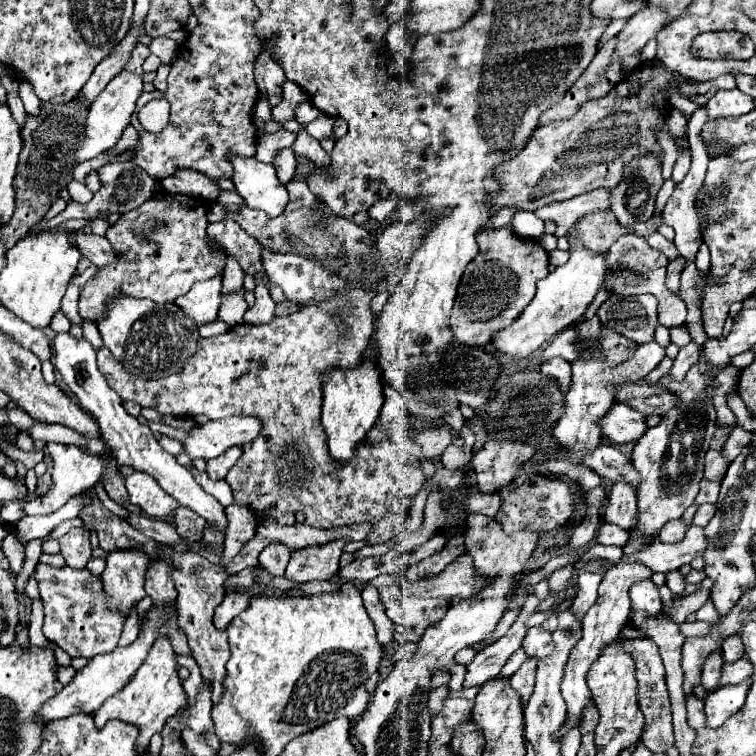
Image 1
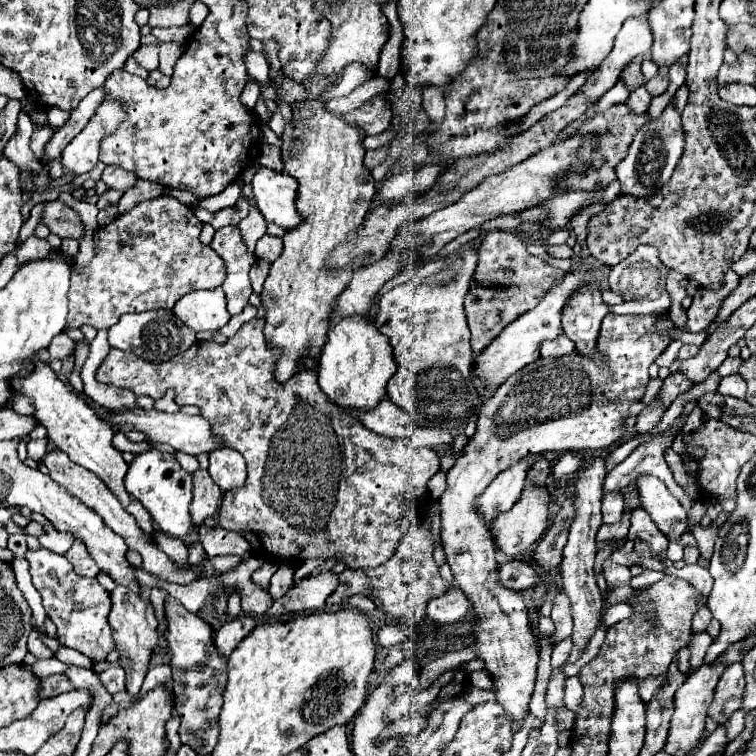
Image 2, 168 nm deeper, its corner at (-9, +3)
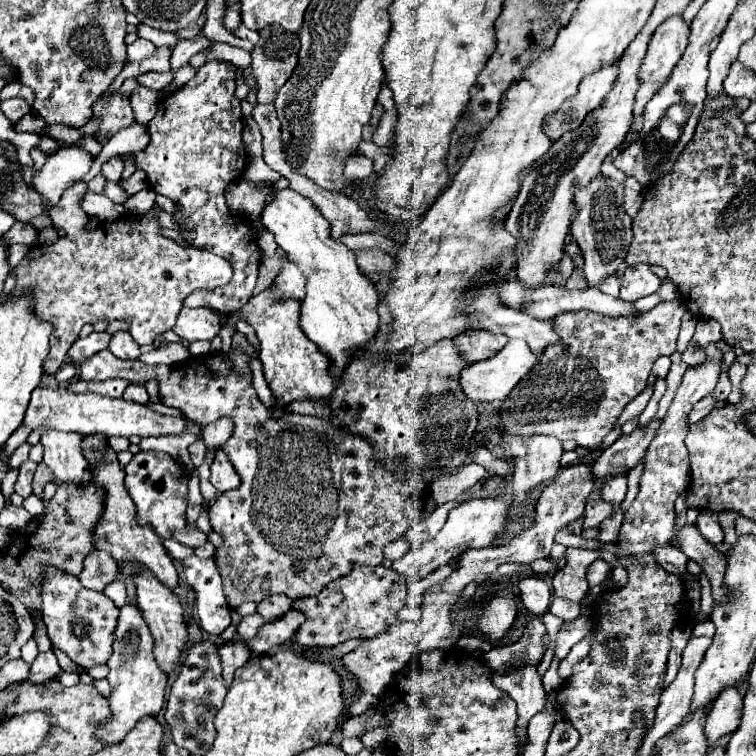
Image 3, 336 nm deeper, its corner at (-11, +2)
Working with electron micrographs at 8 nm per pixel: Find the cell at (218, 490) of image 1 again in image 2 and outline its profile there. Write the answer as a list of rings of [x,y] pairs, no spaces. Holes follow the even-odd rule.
[[[176,451],[176,455],[174,455],[174,457],[176,457],[176,459],[178,459],[178,463],[180,463],[186,471],[190,471],[190,473],[194,473],[194,471],[198,471],[198,469],[200,469],[198,459],[196,459],[194,455],[186,455],[186,453]]]

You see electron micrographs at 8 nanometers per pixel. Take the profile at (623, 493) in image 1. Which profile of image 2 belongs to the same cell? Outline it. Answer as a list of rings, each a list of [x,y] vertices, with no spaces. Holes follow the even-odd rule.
[[[642,507],[630,511],[630,529],[626,539],[634,541],[634,549],[642,555],[660,555],[668,547],[668,537],[654,525]]]

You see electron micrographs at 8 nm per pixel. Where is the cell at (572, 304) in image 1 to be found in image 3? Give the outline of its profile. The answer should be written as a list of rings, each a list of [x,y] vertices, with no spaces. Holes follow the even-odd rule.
[[[510,340],[496,356],[484,360],[484,362],[466,366],[460,374],[460,386],[466,394],[466,398],[472,402],[488,404],[494,400],[504,400],[510,394],[510,390],[520,382],[520,378],[524,378],[532,370],[534,364],[536,364],[536,356],[532,354],[532,350],[528,346],[524,346],[524,340]]]

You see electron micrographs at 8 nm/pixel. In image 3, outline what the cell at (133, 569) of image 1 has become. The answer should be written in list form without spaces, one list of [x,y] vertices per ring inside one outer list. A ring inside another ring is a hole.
[[[126,604],[120,608],[120,618],[116,626],[116,642],[112,646],[112,656],[108,658],[108,676],[110,682],[110,696],[108,704],[112,710],[112,716],[96,726],[96,740],[100,740],[104,746],[112,746],[124,740],[124,736],[136,726],[136,722],[144,716],[158,716],[164,704],[164,692],[166,682],[164,674],[160,674],[160,668],[154,658],[154,640],[152,634],[140,614],[140,610],[132,604]]]

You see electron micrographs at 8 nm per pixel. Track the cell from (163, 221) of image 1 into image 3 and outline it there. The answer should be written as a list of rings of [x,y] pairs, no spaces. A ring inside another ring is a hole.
[[[76,182],[76,186],[70,186],[60,202],[50,210],[52,224],[56,228],[64,230],[64,236],[50,246],[34,246],[28,250],[28,254],[20,260],[18,268],[12,268],[16,274],[16,286],[10,290],[6,298],[16,296],[30,296],[32,298],[32,312],[40,318],[52,324],[50,334],[50,352],[44,360],[44,374],[56,374],[60,366],[64,364],[66,352],[76,342],[80,328],[84,324],[94,324],[98,320],[124,320],[130,324],[130,334],[138,344],[152,344],[158,334],[168,332],[176,316],[182,308],[182,300],[192,294],[196,288],[218,288],[224,286],[232,278],[232,268],[228,262],[212,252],[204,250],[188,250],[180,246],[178,242],[164,238],[158,234],[160,226],[154,220],[154,210],[150,210],[144,216],[134,218],[122,218],[118,222],[100,226],[98,230],[84,230],[90,217],[80,208],[80,196],[88,189],[87,183]]]

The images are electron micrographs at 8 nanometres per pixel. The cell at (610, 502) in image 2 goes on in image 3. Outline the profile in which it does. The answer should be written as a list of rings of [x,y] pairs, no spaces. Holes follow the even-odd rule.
[[[616,474],[612,476],[604,488],[602,488],[602,498],[614,506],[618,506],[626,496],[626,474]]]

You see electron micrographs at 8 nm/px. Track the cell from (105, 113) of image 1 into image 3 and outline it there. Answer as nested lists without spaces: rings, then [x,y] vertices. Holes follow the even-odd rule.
[[[60,148],[36,170],[30,186],[40,194],[44,208],[52,208],[66,188],[82,180],[92,162],[94,156],[84,148]]]

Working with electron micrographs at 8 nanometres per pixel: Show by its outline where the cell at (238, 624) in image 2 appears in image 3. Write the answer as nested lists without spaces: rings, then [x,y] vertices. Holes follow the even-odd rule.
[[[232,642],[232,644],[224,644],[218,650],[220,662],[222,662],[222,678],[224,678],[224,686],[232,684],[234,672],[244,666],[248,662],[248,648],[244,642]]]

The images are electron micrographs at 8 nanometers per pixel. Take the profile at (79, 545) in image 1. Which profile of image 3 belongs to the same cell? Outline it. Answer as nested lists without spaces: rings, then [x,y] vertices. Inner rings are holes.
[[[96,550],[84,560],[84,570],[80,574],[80,582],[88,590],[102,592],[110,582],[114,582],[118,576],[118,564],[116,560],[102,550]]]

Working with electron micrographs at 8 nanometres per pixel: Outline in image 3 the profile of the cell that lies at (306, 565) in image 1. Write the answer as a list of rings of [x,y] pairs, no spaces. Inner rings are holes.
[[[288,610],[288,614],[284,614],[284,618],[278,618],[272,624],[264,624],[258,630],[258,634],[246,642],[248,650],[252,652],[254,658],[270,654],[274,646],[280,646],[292,638],[292,634],[298,630],[300,622],[304,622],[304,614],[300,614],[296,610]]]

